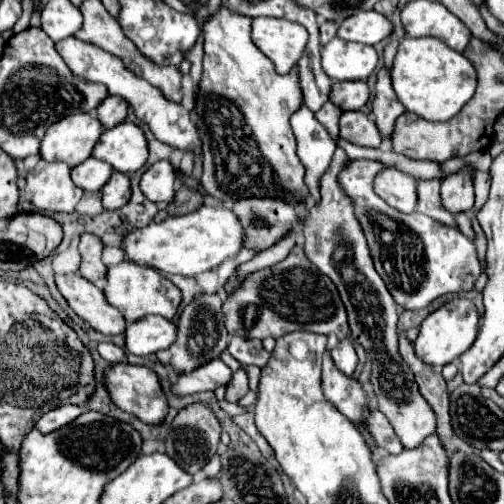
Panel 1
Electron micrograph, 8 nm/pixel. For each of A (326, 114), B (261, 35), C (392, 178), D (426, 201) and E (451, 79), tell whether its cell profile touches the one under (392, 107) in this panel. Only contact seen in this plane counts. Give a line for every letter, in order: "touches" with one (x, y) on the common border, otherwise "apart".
A: apart
B: apart
C: apart
D: apart
E: touches (395, 92)

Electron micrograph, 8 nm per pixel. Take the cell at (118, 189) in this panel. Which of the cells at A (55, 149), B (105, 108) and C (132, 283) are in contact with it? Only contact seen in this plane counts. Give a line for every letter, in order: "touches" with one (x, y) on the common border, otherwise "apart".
A: apart
B: apart
C: apart

